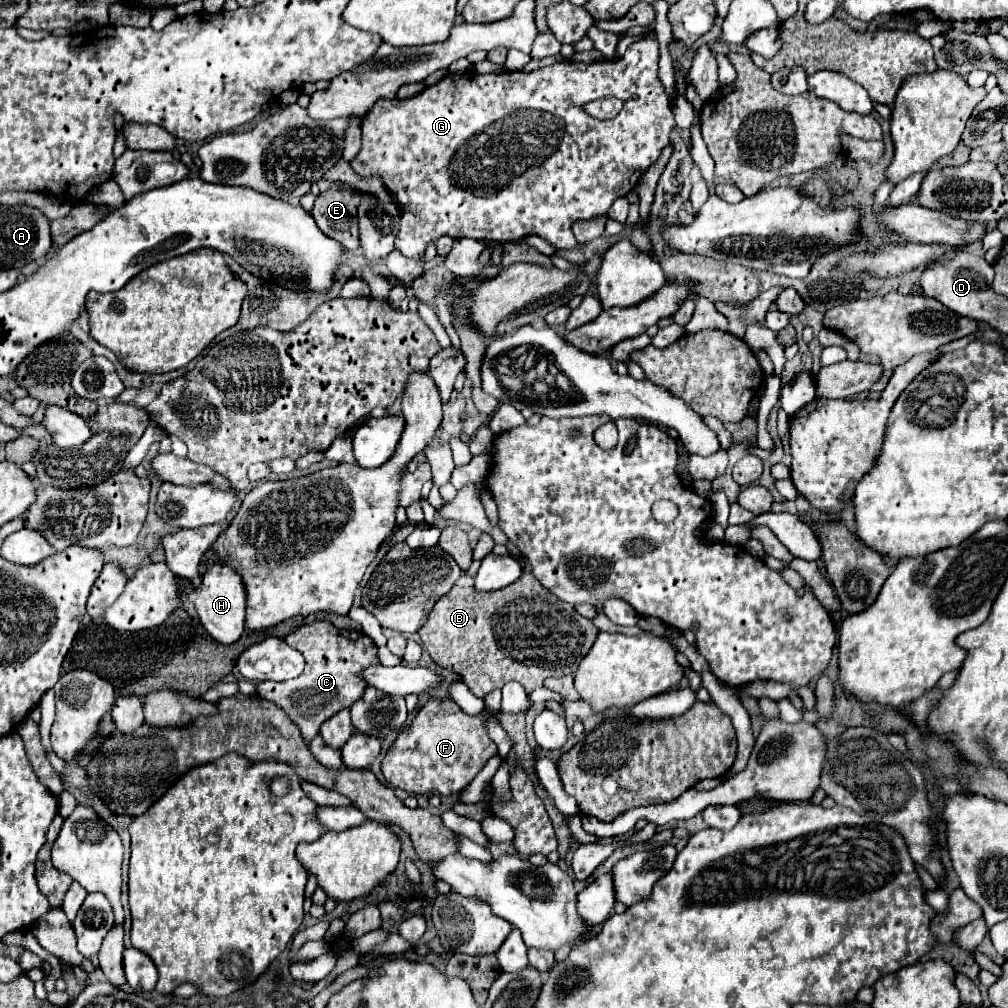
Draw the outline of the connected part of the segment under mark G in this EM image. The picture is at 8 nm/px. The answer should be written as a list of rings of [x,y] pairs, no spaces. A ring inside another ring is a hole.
[[[647,36],[645,40],[633,42],[625,56],[617,60],[597,60],[591,64],[575,64],[575,62],[555,62],[551,66],[533,70],[529,74],[525,72],[501,72],[501,74],[477,74],[477,72],[465,72],[465,74],[447,74],[441,78],[437,84],[421,90],[417,96],[411,98],[393,98],[393,100],[379,100],[371,108],[371,112],[363,118],[361,122],[361,150],[359,154],[351,160],[351,168],[359,176],[381,176],[385,188],[391,192],[395,198],[399,210],[401,210],[401,228],[395,240],[395,248],[407,256],[407,258],[417,258],[423,256],[425,248],[429,244],[435,244],[441,236],[449,236],[453,240],[461,238],[471,238],[479,242],[519,242],[525,236],[539,236],[553,244],[557,250],[567,250],[575,248],[577,240],[575,239],[571,224],[575,220],[589,220],[599,214],[607,214],[609,206],[613,204],[615,198],[627,196],[639,182],[643,170],[657,162],[661,156],[661,150],[669,146],[669,132],[675,126],[673,112],[669,106],[669,96],[665,94],[665,88],[657,76],[659,68],[659,44],[657,38]],[[603,96],[615,96],[623,100],[621,112],[611,118],[611,120],[595,120],[587,112],[581,110],[581,104],[603,98]]]

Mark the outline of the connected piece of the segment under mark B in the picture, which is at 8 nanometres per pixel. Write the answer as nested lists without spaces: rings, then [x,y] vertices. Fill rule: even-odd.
[[[529,570],[511,586],[489,594],[475,594],[473,578],[463,574],[453,590],[435,602],[425,626],[419,630],[421,644],[431,660],[461,676],[479,698],[511,680],[533,692],[549,676],[575,674],[597,634],[599,630],[591,620],[577,614],[571,604],[555,598]]]

